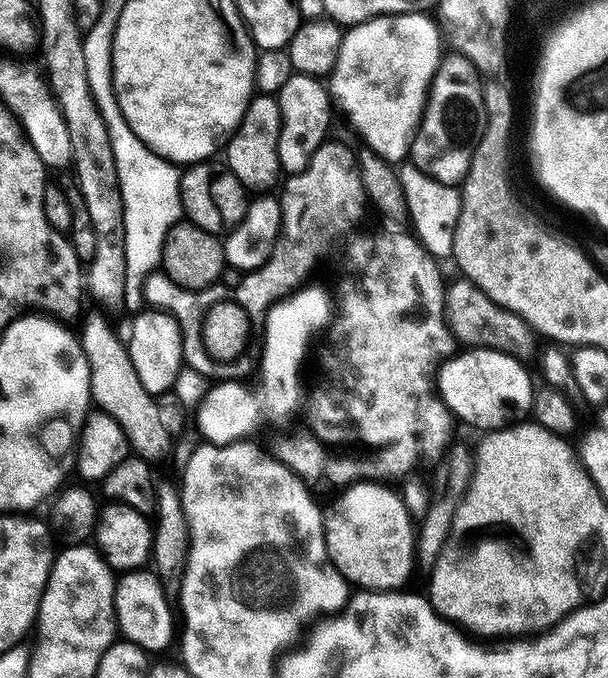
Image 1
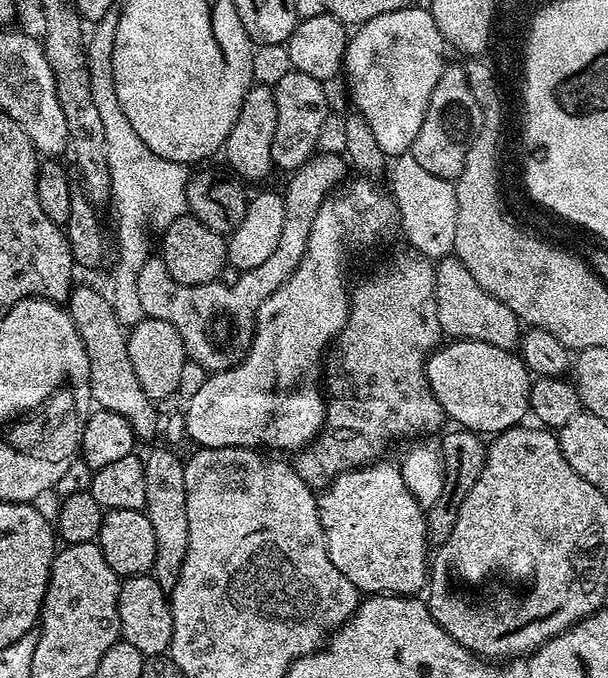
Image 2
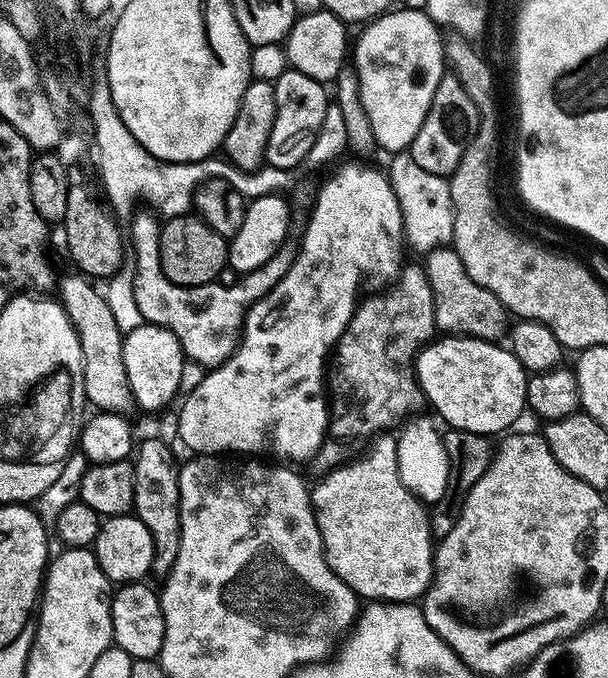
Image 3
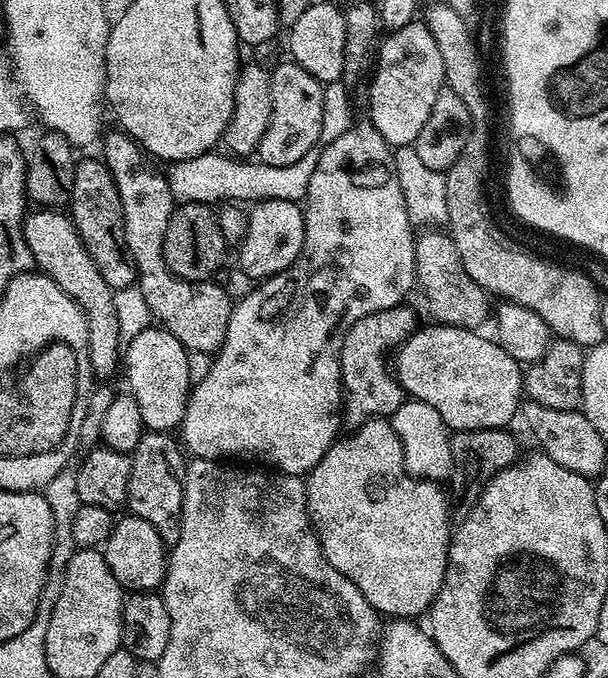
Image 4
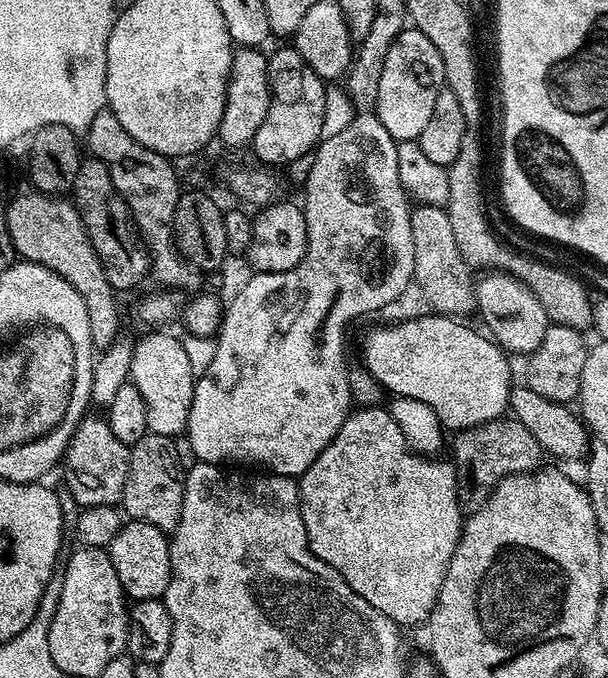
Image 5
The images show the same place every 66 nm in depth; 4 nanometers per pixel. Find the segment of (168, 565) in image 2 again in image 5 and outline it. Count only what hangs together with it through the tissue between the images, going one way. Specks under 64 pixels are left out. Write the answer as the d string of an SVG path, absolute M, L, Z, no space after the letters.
M149 432L137 444L131 445L122 501L123 511L131 519L146 522L165 534L175 532L182 514L186 472L183 467L180 469L180 452L176 449L176 443L171 436Z

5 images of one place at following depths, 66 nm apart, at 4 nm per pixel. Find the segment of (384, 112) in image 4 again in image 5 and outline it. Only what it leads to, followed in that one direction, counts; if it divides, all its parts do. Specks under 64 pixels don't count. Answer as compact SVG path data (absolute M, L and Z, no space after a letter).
M411 26L405 27L386 54L382 78L379 79L376 117L398 142L419 141L422 130L426 130L426 122L430 122L434 102L443 87L444 67L442 58L438 58L438 50L434 50L426 34Z

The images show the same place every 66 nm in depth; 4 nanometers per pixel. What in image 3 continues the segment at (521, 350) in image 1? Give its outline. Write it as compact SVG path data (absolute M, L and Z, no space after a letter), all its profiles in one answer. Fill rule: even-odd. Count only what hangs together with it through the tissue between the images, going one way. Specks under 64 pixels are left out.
M436 248L423 257L422 267L430 282L436 327L444 334L463 334L476 340L499 341L510 324L510 313L490 290L478 286L462 266L456 249ZM505 327L505 328L504 328ZM501 335L501 336L500 336ZM500 336L500 337L499 337Z

